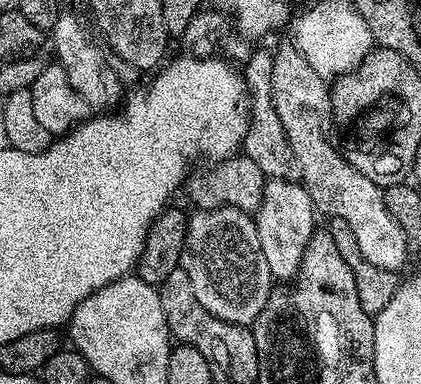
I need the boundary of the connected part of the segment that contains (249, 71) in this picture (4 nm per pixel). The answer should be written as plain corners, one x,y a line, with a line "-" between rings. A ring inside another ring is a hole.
260,48
242,67
244,84
248,88
248,133
242,145
243,155
248,156
264,172
265,177
273,180
287,181
293,175
294,161
290,142
286,138
286,130
282,130
282,122
274,110
274,94
272,93
272,75
274,74
273,53

